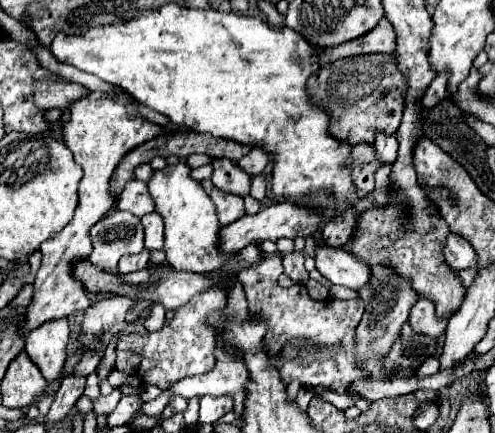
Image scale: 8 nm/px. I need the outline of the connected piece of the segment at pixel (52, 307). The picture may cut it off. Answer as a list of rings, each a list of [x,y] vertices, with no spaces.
[[[121,88],[113,92],[91,92],[89,96],[73,104],[71,120],[63,124],[63,138],[65,138],[67,148],[71,148],[75,162],[83,168],[83,178],[79,182],[79,204],[75,208],[71,222],[59,234],[55,234],[55,238],[49,238],[39,248],[43,254],[43,260],[41,260],[41,268],[33,282],[33,302],[27,306],[25,320],[21,322],[23,336],[27,336],[31,330],[41,326],[43,322],[67,318],[69,314],[77,310],[81,312],[87,310],[91,302],[81,282],[73,278],[71,264],[75,264],[77,260],[89,258],[91,254],[89,230],[111,210],[113,194],[111,194],[109,182],[111,182],[111,176],[119,160],[135,146],[151,138],[157,138],[159,134],[165,134],[165,130],[157,124],[147,122],[139,114],[137,104],[131,98],[131,94],[127,94]]]

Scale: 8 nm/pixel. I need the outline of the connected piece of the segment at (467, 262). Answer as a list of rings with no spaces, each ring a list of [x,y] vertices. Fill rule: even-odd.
[[[459,234],[447,236],[447,250],[443,250],[443,256],[447,258],[449,266],[455,266],[455,270],[477,266],[477,254],[473,246],[465,238],[459,238]]]

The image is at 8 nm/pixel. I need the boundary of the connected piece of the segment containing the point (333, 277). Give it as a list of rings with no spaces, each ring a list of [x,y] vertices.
[[[317,248],[315,268],[331,280],[331,284],[353,290],[359,290],[369,280],[369,266],[363,266],[355,254],[347,254],[343,248]]]

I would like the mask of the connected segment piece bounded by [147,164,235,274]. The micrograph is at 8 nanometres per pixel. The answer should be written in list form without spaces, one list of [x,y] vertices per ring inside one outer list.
[[[187,164],[167,166],[165,170],[157,170],[149,180],[149,194],[155,200],[155,210],[165,220],[165,254],[167,264],[175,270],[211,274],[219,272],[227,266],[227,262],[235,254],[221,252],[219,248],[219,220],[215,214],[215,206],[211,198],[203,192],[201,182],[189,176],[191,168]]]

